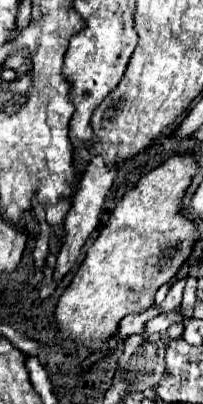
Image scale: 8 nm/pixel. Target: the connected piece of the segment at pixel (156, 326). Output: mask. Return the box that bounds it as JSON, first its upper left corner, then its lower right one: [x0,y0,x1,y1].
[144,312,182,334]

